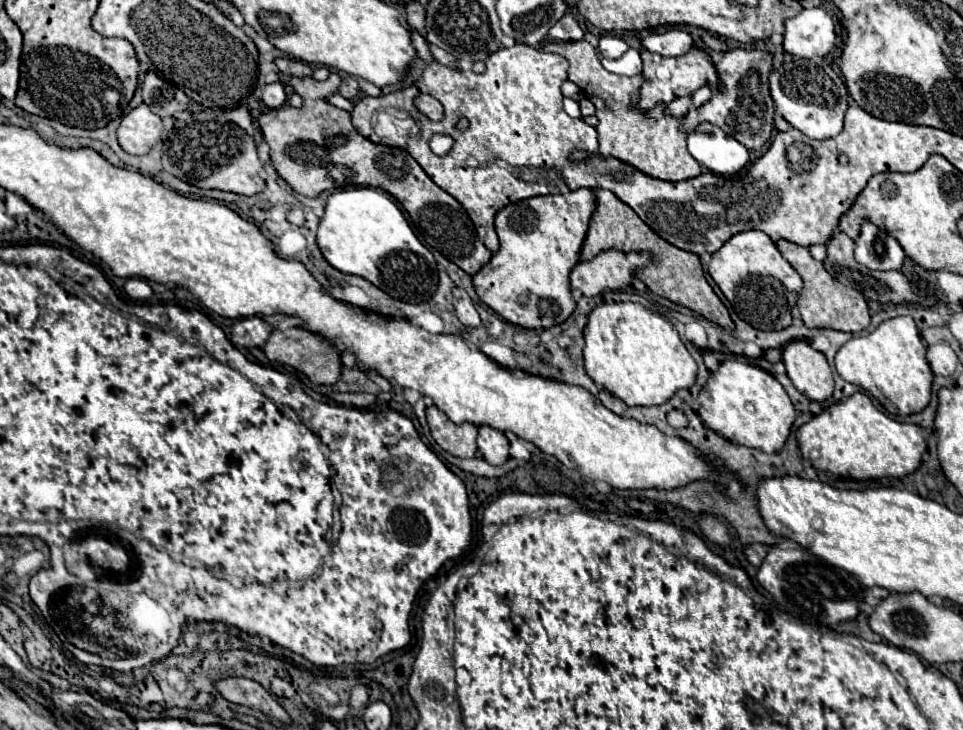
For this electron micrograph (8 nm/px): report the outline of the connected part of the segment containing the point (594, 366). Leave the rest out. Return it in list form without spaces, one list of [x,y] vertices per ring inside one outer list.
[[[603,303],[597,305],[589,313],[589,323],[583,331],[585,335],[585,369],[589,377],[605,387],[609,393],[625,401],[629,407],[633,405],[661,405],[669,401],[679,389],[687,389],[695,383],[697,363],[693,361],[687,347],[681,343],[677,329],[659,313],[645,309],[641,303]]]

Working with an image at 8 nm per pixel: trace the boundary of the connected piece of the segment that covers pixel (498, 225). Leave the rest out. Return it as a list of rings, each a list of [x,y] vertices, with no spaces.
[[[577,189],[565,195],[537,195],[503,207],[495,217],[495,229],[499,235],[499,251],[491,261],[473,277],[479,299],[495,313],[513,325],[525,329],[547,329],[567,321],[577,303],[571,295],[569,273],[579,263],[581,249],[589,231],[589,221],[597,209],[597,197],[593,189]]]

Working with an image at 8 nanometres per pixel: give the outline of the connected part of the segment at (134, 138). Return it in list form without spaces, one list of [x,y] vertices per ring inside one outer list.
[[[141,103],[123,115],[117,129],[117,141],[129,155],[145,155],[161,139],[161,119]]]

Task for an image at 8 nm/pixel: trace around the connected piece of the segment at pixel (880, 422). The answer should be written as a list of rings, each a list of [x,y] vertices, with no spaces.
[[[855,393],[815,415],[809,423],[799,427],[797,441],[803,459],[815,469],[857,481],[905,477],[921,465],[921,455],[927,449],[927,433],[923,427],[887,417],[865,393]]]

